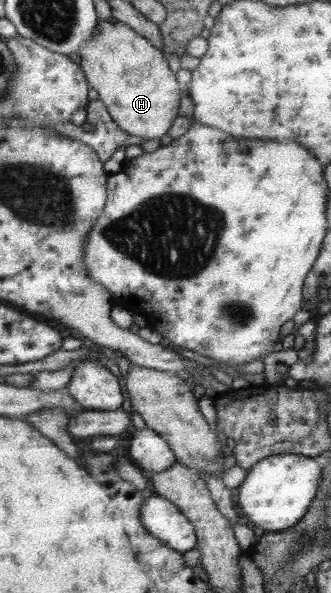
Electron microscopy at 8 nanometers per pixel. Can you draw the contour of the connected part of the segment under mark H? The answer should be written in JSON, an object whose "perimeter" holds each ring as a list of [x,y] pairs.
{"perimeter":[[[109,16],[97,19],[91,35],[78,51],[80,62],[86,74],[87,83],[97,92],[97,99],[103,102],[113,123],[129,135],[141,137],[143,140],[163,137],[171,127],[171,122],[178,116],[182,91],[175,80],[175,74],[167,67],[165,55],[144,36],[127,27],[117,19]]]}

